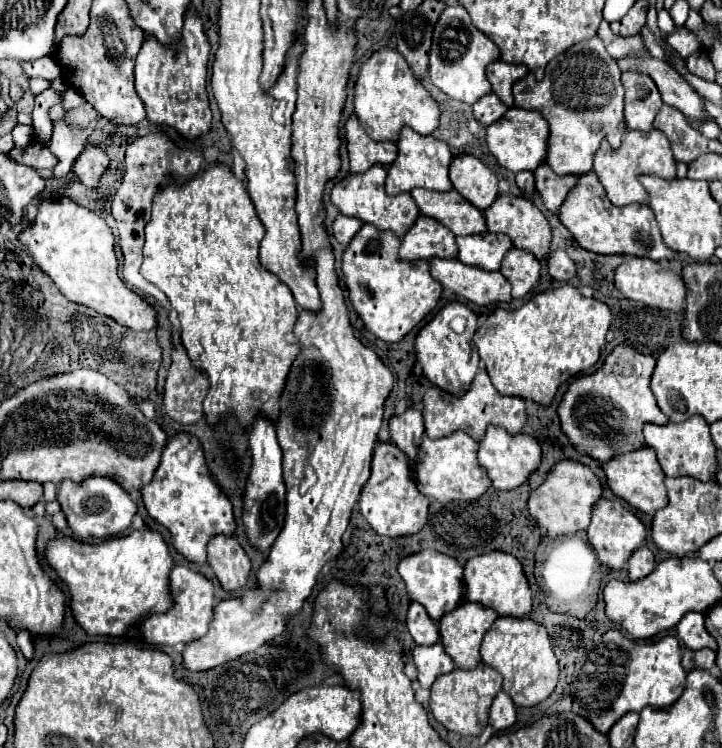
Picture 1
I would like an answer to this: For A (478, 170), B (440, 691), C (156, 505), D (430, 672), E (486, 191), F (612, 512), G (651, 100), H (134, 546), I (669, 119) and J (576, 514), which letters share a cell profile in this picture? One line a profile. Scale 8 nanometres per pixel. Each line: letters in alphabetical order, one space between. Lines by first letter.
A E
B
C
D
F
G
H
I
J

